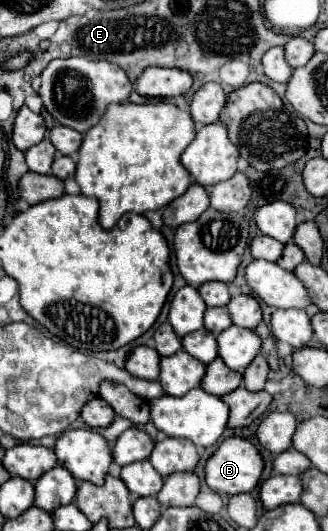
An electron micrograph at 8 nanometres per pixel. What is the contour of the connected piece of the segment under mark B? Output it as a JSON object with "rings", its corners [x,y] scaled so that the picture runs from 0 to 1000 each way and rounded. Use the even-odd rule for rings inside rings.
{"rings":[[[704,821],[625,874],[625,908],[662,930],[765,927],[796,900],[802,863],[747,825]]]}

